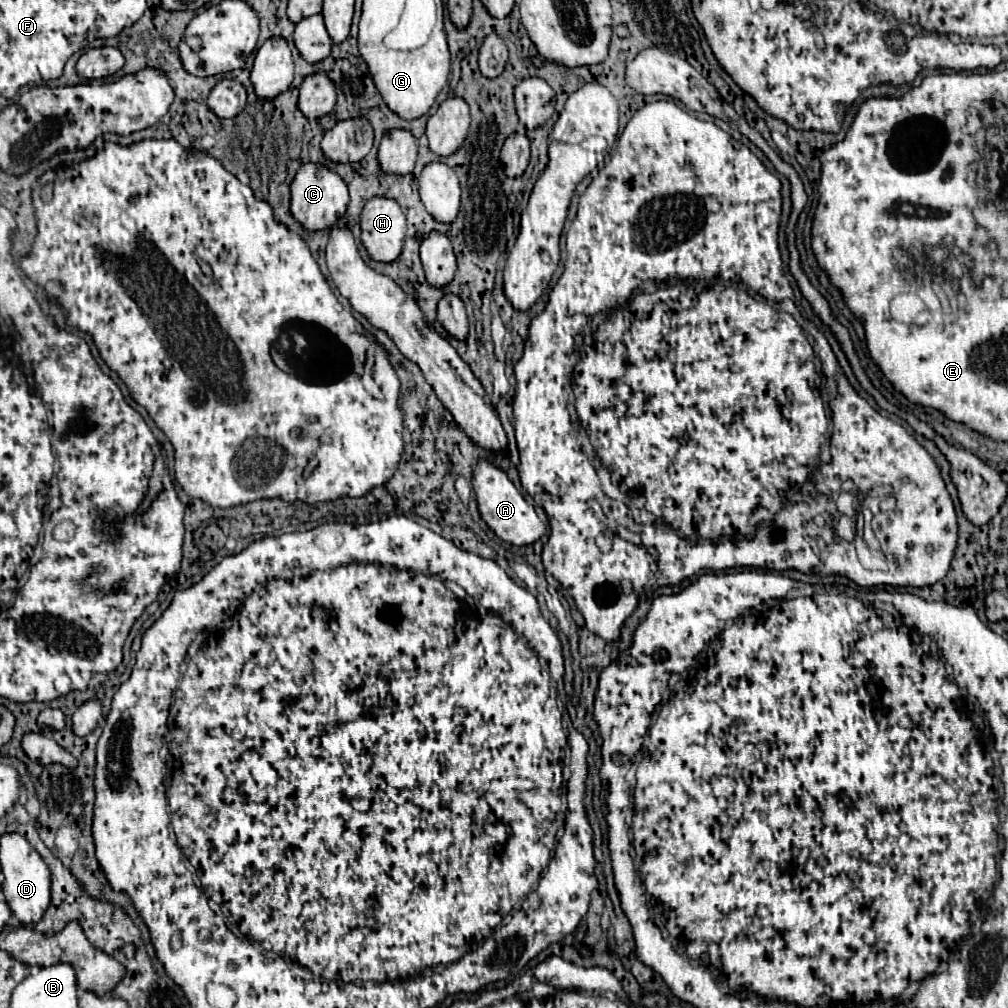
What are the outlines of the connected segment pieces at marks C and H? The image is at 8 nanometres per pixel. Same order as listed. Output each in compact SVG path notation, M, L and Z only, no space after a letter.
M308 163L300 167L298 175L292 183L292 201L290 201L290 213L292 217L308 231L322 231L328 227L334 227L340 217L344 217L348 207L348 187L346 183L330 169Z
M372 197L360 215L362 245L370 259L380 263L394 263L404 245L406 215L394 199Z

